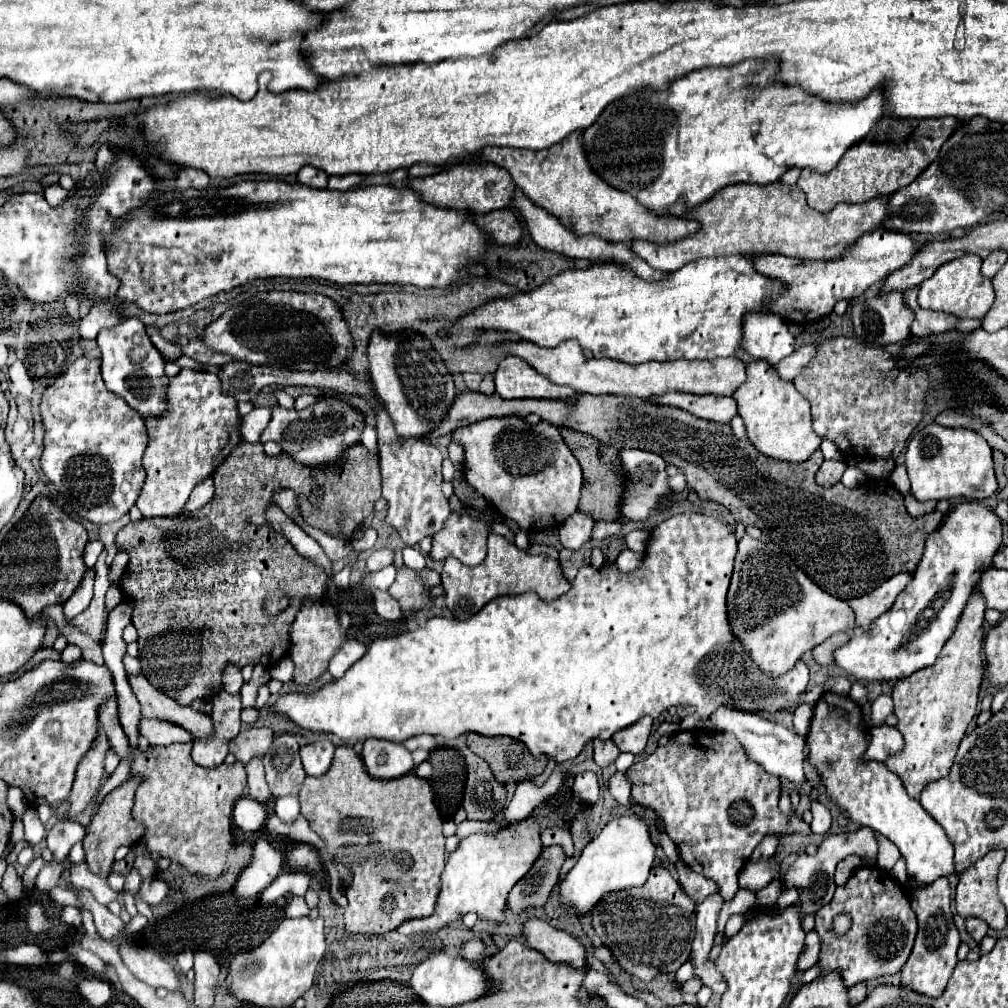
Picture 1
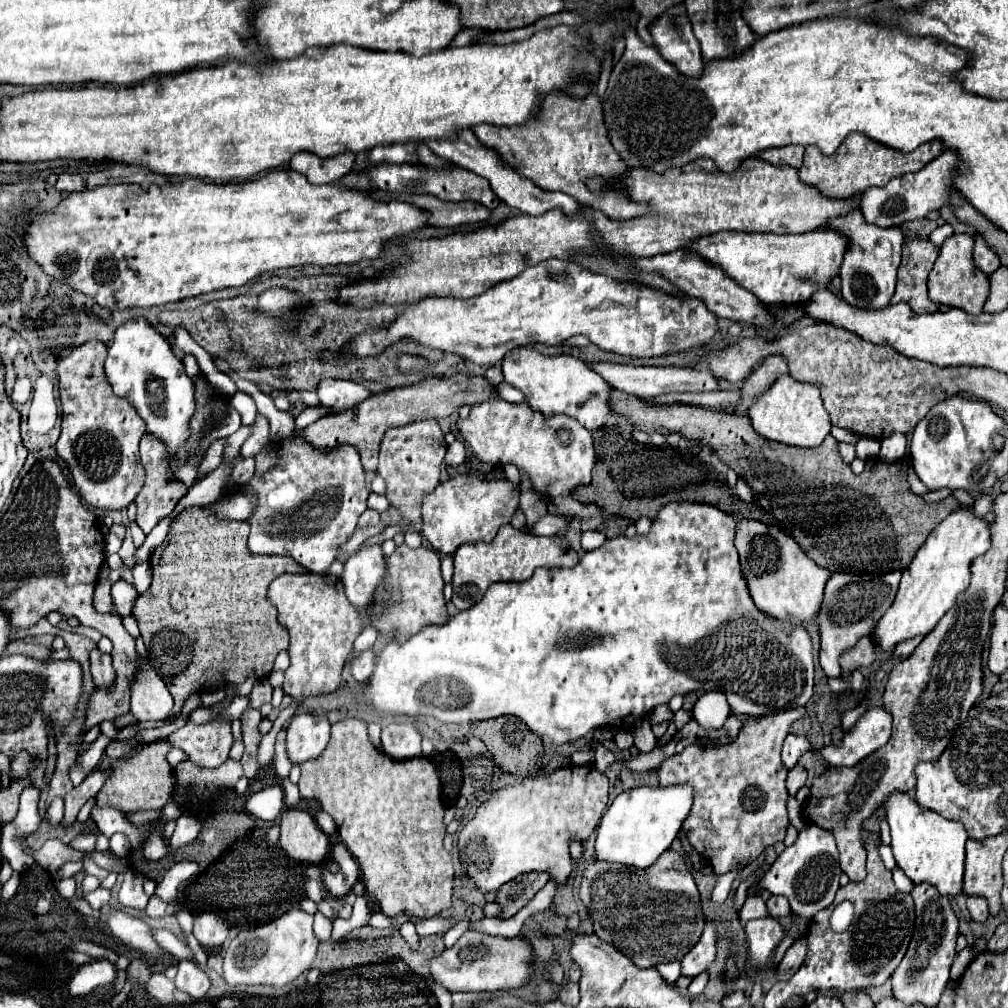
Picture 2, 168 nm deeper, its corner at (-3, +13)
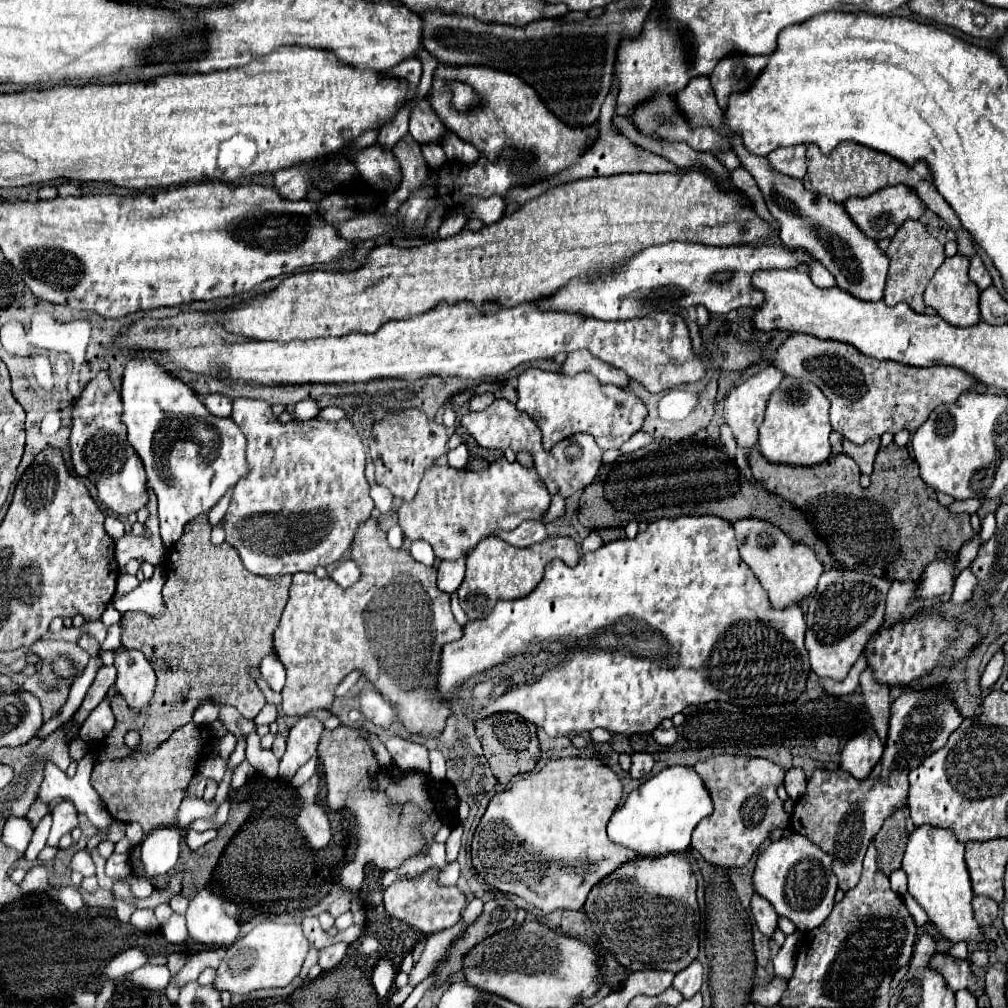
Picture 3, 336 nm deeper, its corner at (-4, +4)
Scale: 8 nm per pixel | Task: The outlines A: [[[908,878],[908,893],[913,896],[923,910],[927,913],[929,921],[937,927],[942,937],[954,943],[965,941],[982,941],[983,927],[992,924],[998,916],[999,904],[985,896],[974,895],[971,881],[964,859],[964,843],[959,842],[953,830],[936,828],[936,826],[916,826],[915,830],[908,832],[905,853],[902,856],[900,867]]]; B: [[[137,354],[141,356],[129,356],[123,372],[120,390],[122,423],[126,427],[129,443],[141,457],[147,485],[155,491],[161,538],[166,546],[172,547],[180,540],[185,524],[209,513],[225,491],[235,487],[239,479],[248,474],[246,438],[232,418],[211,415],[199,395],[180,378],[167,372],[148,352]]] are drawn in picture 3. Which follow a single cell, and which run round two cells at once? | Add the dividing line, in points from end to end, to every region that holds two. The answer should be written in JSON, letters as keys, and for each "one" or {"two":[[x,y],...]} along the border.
{"A":{"two":[[974,895],[971,899],[971,908],[974,919],[982,927]]},"B":"one"}

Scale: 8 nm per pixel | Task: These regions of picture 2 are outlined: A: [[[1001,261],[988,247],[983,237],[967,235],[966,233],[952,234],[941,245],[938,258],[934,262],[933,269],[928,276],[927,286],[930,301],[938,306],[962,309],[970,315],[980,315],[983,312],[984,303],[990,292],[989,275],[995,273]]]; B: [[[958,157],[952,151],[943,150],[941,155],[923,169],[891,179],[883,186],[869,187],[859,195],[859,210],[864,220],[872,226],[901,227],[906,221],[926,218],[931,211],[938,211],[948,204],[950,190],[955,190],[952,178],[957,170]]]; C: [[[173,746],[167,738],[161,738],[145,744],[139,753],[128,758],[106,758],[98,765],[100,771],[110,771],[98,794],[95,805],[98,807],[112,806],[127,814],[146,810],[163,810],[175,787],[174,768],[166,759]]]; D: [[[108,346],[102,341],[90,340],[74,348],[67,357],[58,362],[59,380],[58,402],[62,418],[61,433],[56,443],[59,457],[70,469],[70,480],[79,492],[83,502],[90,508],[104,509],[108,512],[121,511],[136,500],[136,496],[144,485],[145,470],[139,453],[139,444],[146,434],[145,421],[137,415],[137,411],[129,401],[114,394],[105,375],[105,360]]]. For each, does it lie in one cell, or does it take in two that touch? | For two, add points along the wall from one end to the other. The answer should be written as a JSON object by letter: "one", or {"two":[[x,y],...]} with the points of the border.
{"A":{"two":[[974,237],[972,249],[973,262],[988,276]]},"B":"one","C":"one","D":"one"}

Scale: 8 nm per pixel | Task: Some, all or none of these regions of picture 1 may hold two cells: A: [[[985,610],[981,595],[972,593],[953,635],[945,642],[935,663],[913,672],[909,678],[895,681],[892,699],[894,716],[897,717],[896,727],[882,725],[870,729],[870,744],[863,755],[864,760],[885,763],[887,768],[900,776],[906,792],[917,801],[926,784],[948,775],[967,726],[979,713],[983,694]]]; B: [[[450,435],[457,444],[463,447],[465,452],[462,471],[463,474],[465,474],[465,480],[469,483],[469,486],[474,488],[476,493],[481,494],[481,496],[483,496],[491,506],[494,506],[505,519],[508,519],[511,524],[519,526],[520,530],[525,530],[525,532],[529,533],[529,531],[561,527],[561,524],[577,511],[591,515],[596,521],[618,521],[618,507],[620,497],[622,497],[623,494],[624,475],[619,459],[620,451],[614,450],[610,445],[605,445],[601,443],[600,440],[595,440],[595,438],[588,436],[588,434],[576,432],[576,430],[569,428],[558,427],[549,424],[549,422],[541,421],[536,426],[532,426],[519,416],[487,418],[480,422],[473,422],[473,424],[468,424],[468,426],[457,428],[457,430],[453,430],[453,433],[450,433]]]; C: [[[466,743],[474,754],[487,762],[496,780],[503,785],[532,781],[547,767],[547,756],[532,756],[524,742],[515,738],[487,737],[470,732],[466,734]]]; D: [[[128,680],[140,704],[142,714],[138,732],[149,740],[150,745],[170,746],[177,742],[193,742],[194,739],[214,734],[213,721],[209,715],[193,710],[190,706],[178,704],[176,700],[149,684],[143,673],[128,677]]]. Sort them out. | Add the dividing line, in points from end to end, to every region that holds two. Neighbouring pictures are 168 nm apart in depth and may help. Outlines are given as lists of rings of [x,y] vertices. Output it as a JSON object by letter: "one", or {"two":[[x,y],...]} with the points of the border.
{"A":{"two":[[896,726],[896,729],[903,738],[904,745],[885,762]]},"B":{"two":[[558,427],[560,437],[578,461],[582,473],[583,482],[578,511]]},"C":"one","D":{"two":[[142,717],[152,717],[178,724],[194,738]]}}

